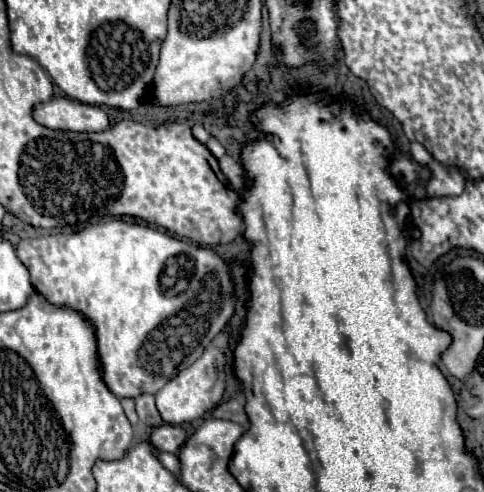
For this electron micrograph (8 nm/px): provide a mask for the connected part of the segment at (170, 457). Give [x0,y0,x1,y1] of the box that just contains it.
[157,453,180,475]

